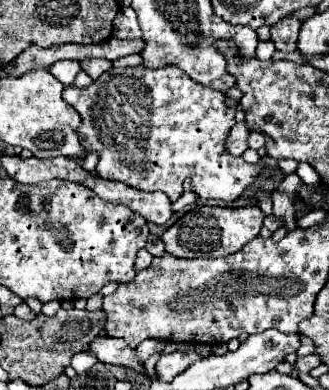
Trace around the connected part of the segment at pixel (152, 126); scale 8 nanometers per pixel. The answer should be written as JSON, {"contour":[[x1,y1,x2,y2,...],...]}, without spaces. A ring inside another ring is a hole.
{"contour":[[111,67,85,89,77,89,73,85,65,87,63,99,81,115,77,135,81,137,81,145,85,145,85,153,99,155,97,175,101,175,101,179,121,181,141,191,163,191,171,201,183,195,183,181,191,179,191,189,199,199,221,199,229,203,239,199,245,189,271,167,265,161,251,165,243,157,233,157,227,151,225,139,231,127,237,123,237,107,227,107,221,91,195,83,177,67]]}

